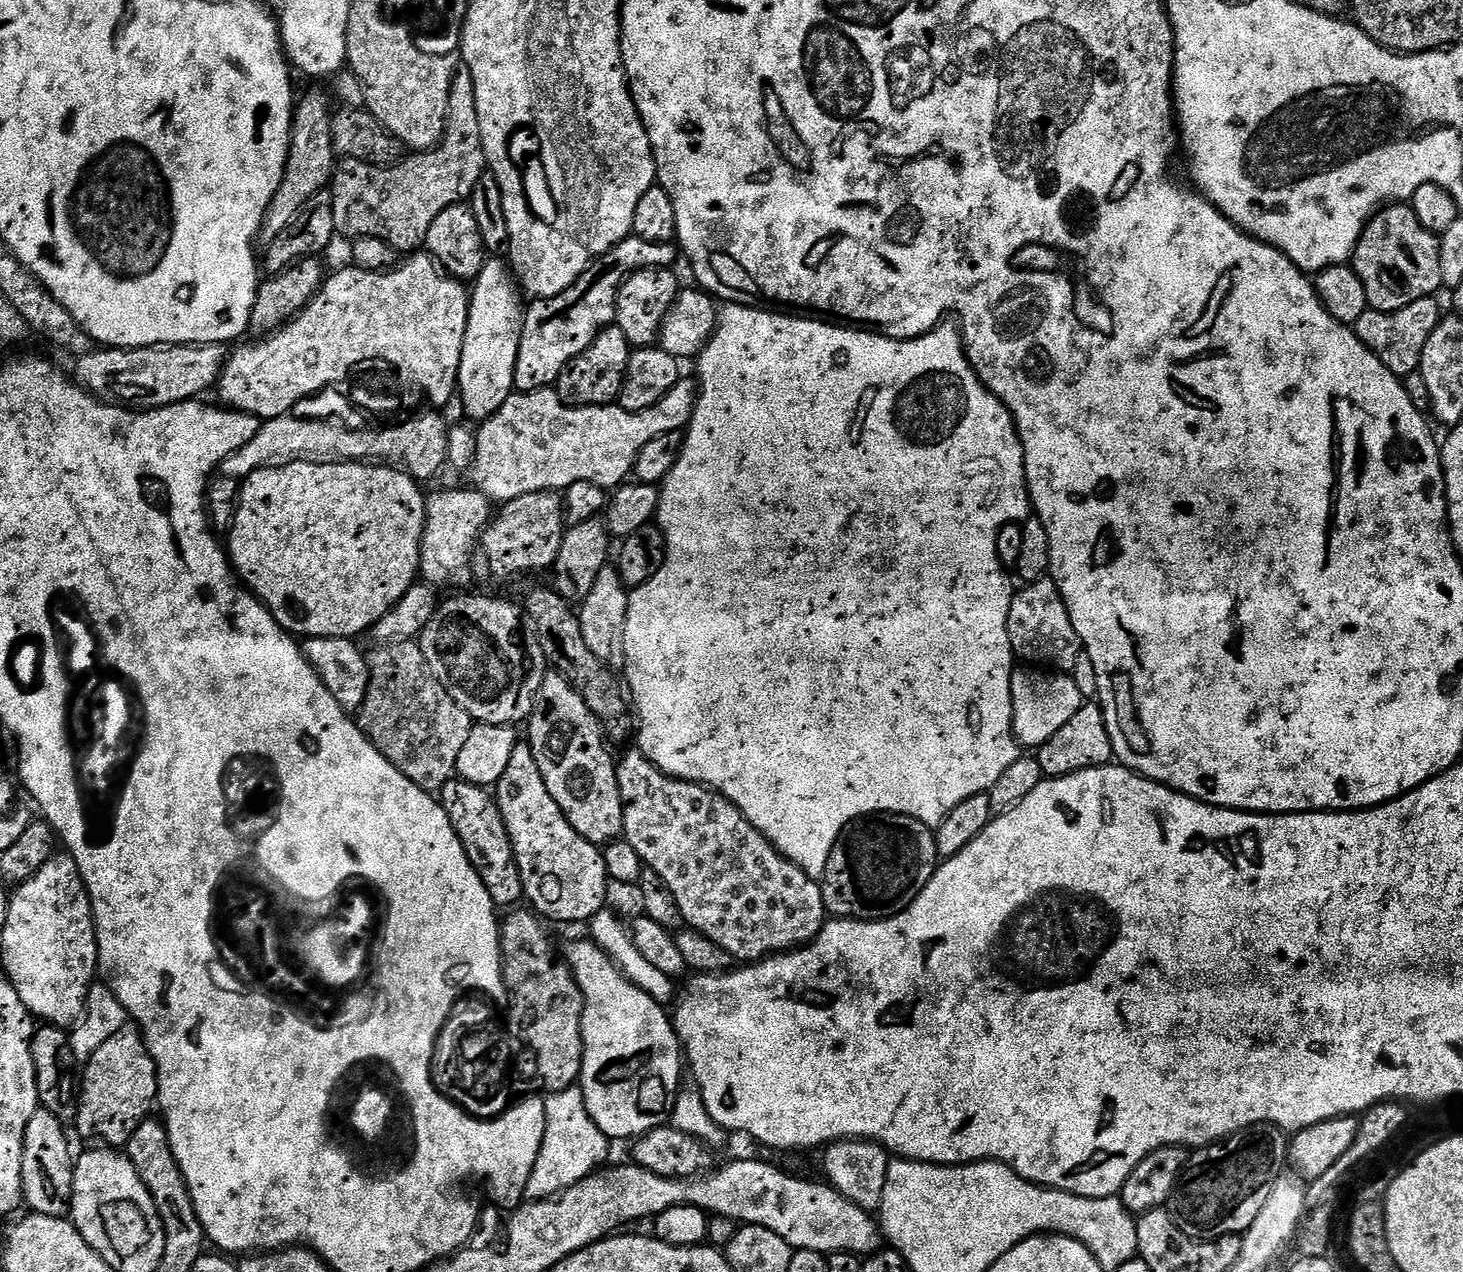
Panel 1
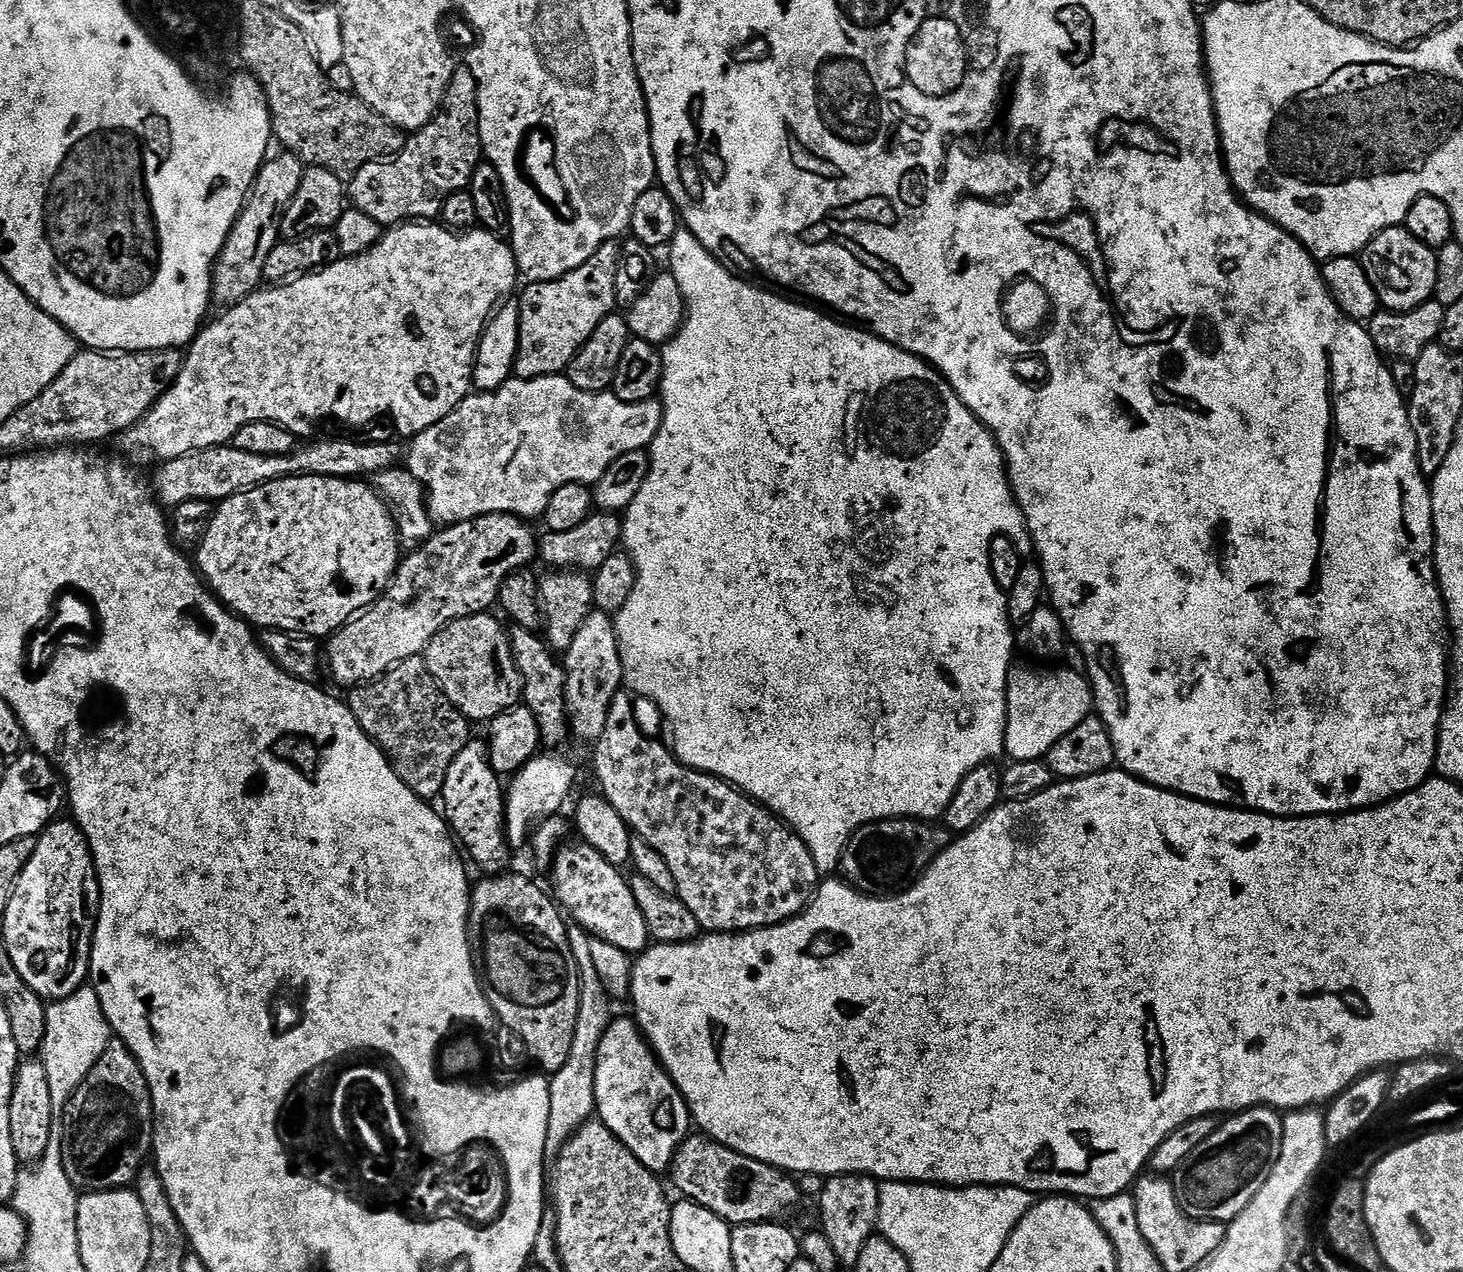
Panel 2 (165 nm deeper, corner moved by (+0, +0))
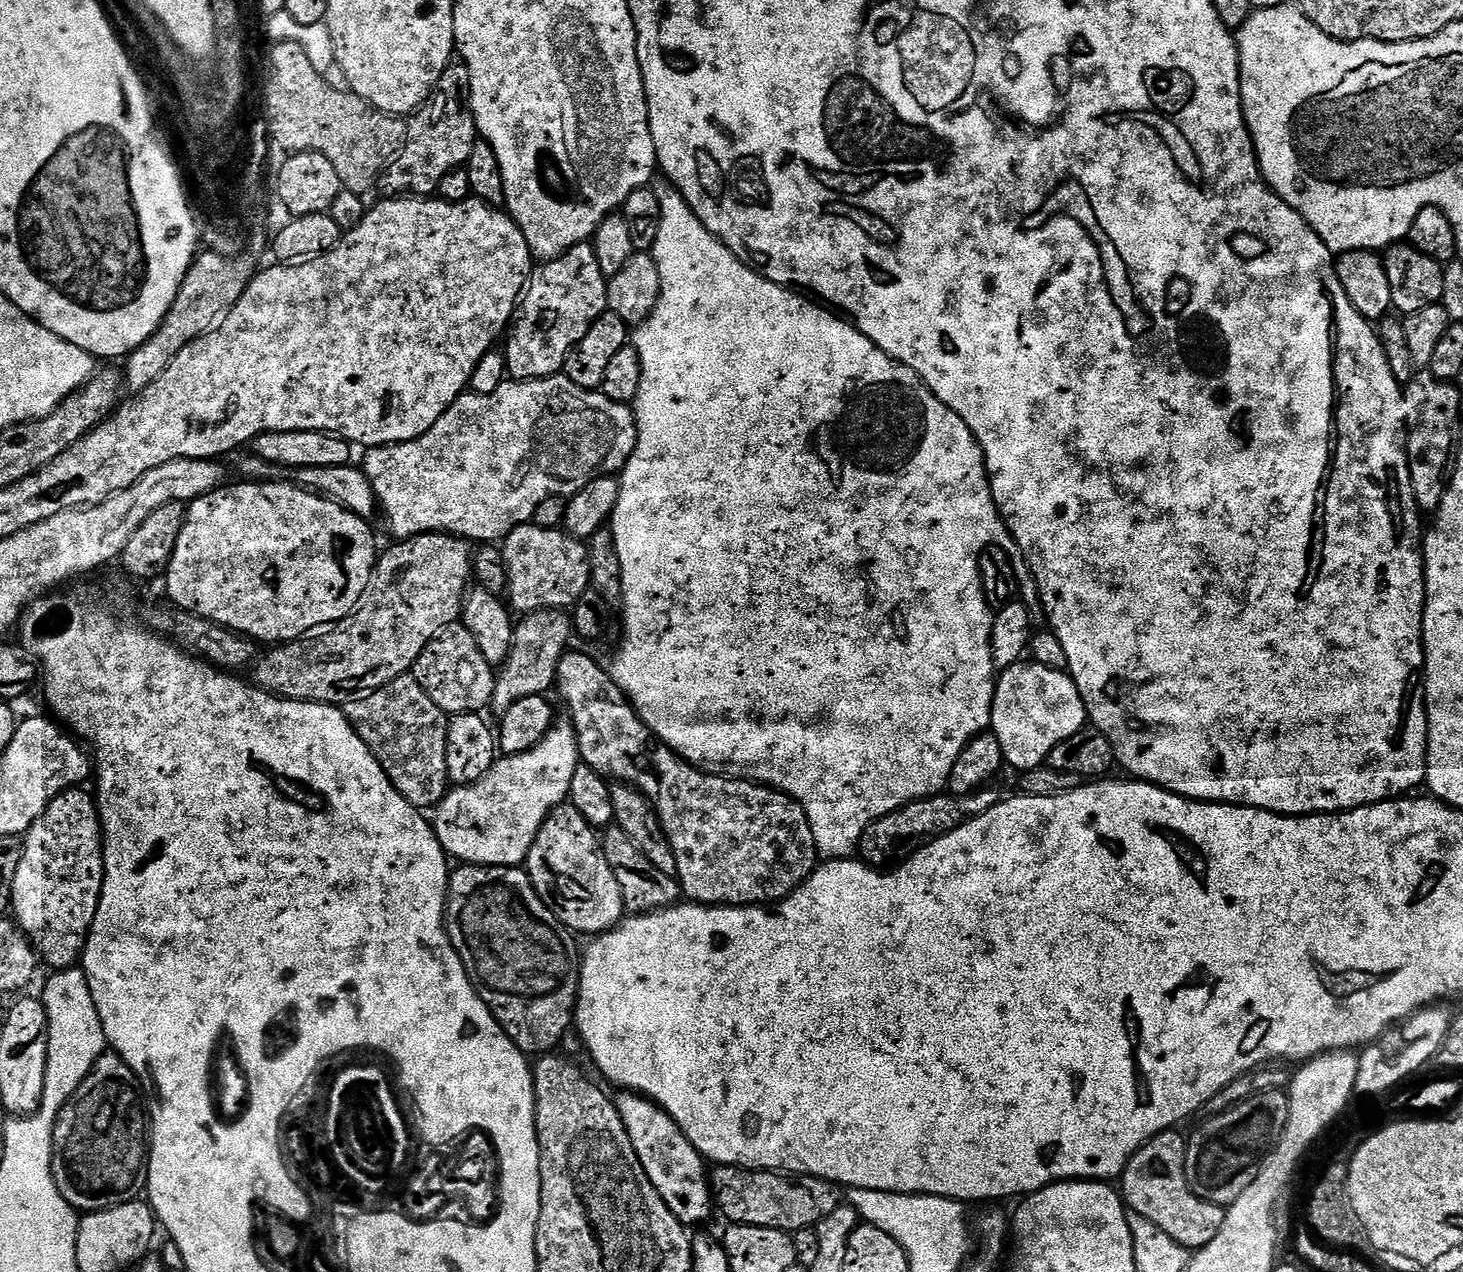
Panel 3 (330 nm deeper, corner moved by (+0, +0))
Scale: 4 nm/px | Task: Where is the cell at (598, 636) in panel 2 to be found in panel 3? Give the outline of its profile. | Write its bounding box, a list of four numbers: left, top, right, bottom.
[435,719,582,868]

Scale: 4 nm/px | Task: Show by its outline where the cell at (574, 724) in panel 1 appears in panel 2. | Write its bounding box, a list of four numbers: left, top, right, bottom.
[510,627,570,746]

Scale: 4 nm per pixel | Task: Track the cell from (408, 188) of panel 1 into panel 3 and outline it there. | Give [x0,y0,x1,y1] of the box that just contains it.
[378,63,478,198]

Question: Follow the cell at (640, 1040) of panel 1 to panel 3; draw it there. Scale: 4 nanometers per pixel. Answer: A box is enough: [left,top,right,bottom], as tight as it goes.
[615,1090,714,1226]

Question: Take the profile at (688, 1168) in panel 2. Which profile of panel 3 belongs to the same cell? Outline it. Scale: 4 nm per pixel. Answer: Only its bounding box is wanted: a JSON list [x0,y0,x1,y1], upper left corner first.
[710,1164,842,1234]

